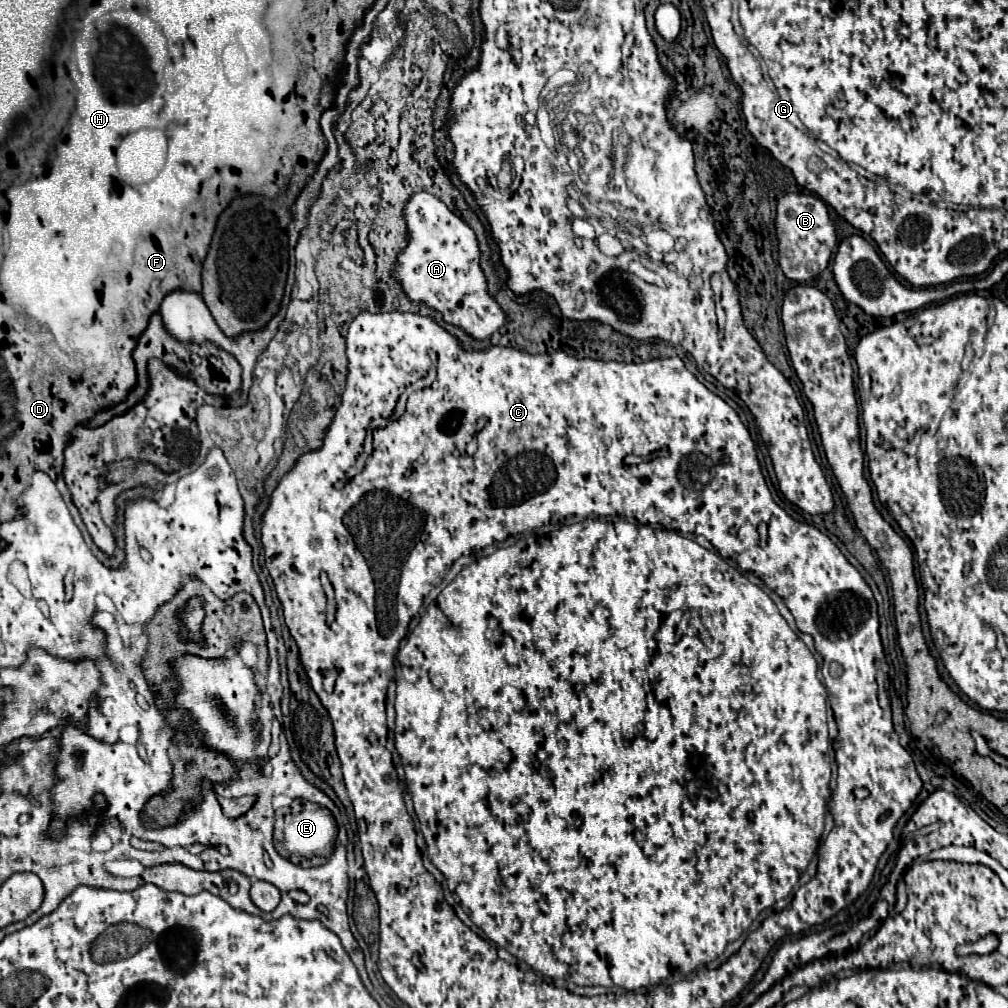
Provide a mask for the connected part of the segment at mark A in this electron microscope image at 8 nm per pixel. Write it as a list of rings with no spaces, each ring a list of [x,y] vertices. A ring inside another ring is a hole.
[[[419,191],[409,197],[409,201],[403,207],[403,219],[407,225],[409,239],[407,245],[397,253],[395,271],[393,271],[393,279],[401,285],[403,293],[411,301],[423,303],[439,311],[447,323],[461,327],[467,335],[471,335],[477,341],[483,341],[491,337],[497,329],[501,329],[507,317],[499,309],[497,301],[487,293],[487,281],[479,267],[479,247],[473,229],[465,221],[461,221],[453,211],[449,211],[445,203],[441,203],[437,197],[433,197],[427,191]]]

